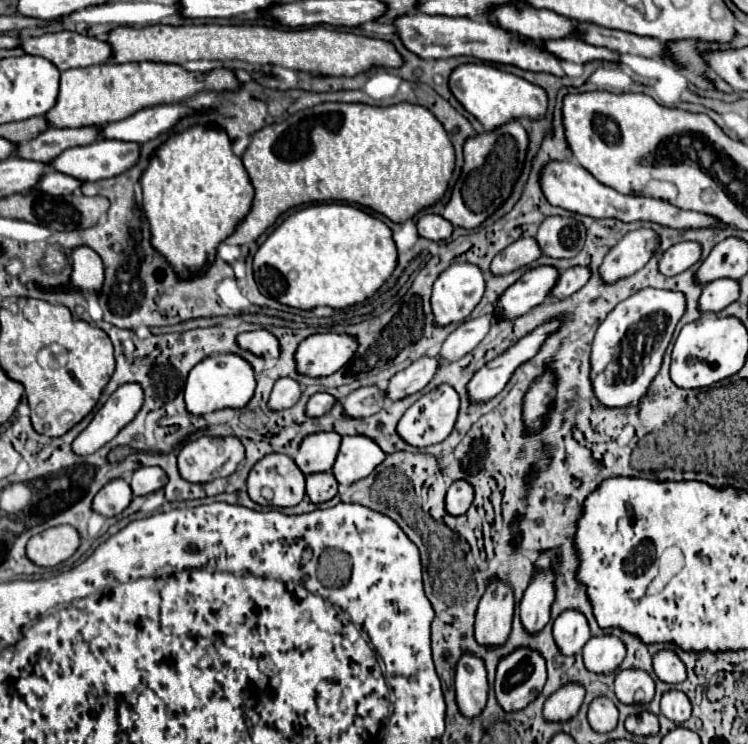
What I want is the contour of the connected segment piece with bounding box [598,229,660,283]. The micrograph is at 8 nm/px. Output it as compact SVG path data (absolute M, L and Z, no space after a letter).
M636 229L626 233L622 241L618 241L604 257L604 263L598 269L600 277L606 283L614 283L622 277L636 273L650 261L658 245L660 239L652 229Z

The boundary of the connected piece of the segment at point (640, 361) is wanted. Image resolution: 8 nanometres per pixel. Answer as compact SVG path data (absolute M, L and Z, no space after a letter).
M644 289L624 299L598 327L592 343L592 385L600 403L628 407L638 403L662 365L674 327L686 313L686 295L668 289Z

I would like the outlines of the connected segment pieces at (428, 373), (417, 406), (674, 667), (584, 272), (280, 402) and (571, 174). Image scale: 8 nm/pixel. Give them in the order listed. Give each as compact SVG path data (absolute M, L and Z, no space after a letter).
M424 355L418 361L414 361L404 371L396 373L386 389L386 395L390 399L402 399L406 395L412 395L416 391L422 391L434 377L434 373L440 367L440 359L432 355Z
M448 383L428 391L426 395L422 395L400 419L398 423L398 433L400 437L414 445L414 447L426 447L426 445L436 445L440 441L444 441L454 425L456 425L456 419L458 419L458 411L460 411L460 395L456 393L456 389Z
M662 649L652 657L654 663L654 673L658 675L660 681L666 683L680 683L686 679L686 667L672 649Z
M578 265L578 267L566 269L566 271L560 275L556 287L552 289L552 295L556 295L558 299L570 297L574 291L578 291L580 287L584 287L584 285L588 283L590 275L592 275L592 271L590 271L588 267L580 267L580 265Z
M282 377L282 379L276 381L276 385L274 385L274 389L272 389L268 407L270 407L270 409L276 409L276 411L288 409L288 407L296 405L300 397L302 397L302 385L300 385L296 379Z
M548 161L540 171L540 189L542 189L542 193L544 193L544 197L550 205L568 209L572 213L596 217L596 219L612 217L612 219L620 219L620 221L626 221L626 223L642 219L642 221L654 221L654 223L674 227L674 229L724 227L720 221L716 221L708 215L678 209L678 207L670 205L668 201L660 201L660 199L652 199L652 197L644 197L644 195L622 195L622 193L614 191L612 187L606 187L606 185L598 183L588 171L584 171L574 161Z

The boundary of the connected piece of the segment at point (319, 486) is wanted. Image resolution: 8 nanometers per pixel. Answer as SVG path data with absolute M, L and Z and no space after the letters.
M312 473L306 477L306 495L312 503L330 501L338 493L338 481L332 473Z

